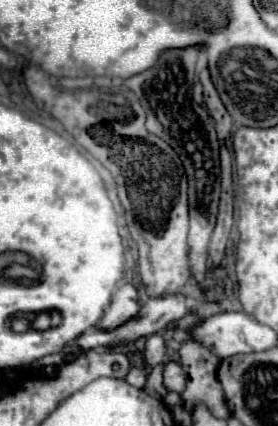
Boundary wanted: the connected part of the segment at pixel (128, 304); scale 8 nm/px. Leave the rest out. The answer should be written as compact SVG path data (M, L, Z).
M122 284L116 292L114 292L114 298L100 322L100 328L104 330L114 330L122 324L126 324L130 318L134 318L140 310L140 304L138 304L138 292L132 284Z

